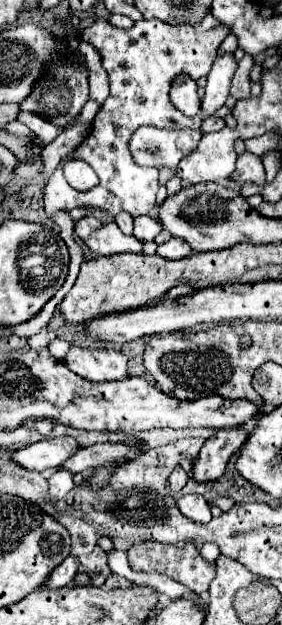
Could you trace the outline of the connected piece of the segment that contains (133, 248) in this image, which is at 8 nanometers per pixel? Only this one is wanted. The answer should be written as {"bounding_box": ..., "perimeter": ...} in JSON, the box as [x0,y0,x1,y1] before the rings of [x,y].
{"bounding_box":[85,222,143,256],"perimeter":[[[115,222],[103,226],[101,230],[93,232],[85,244],[97,254],[97,256],[113,256],[121,252],[143,252],[143,244],[127,234],[121,234],[121,230],[115,226]]]}

